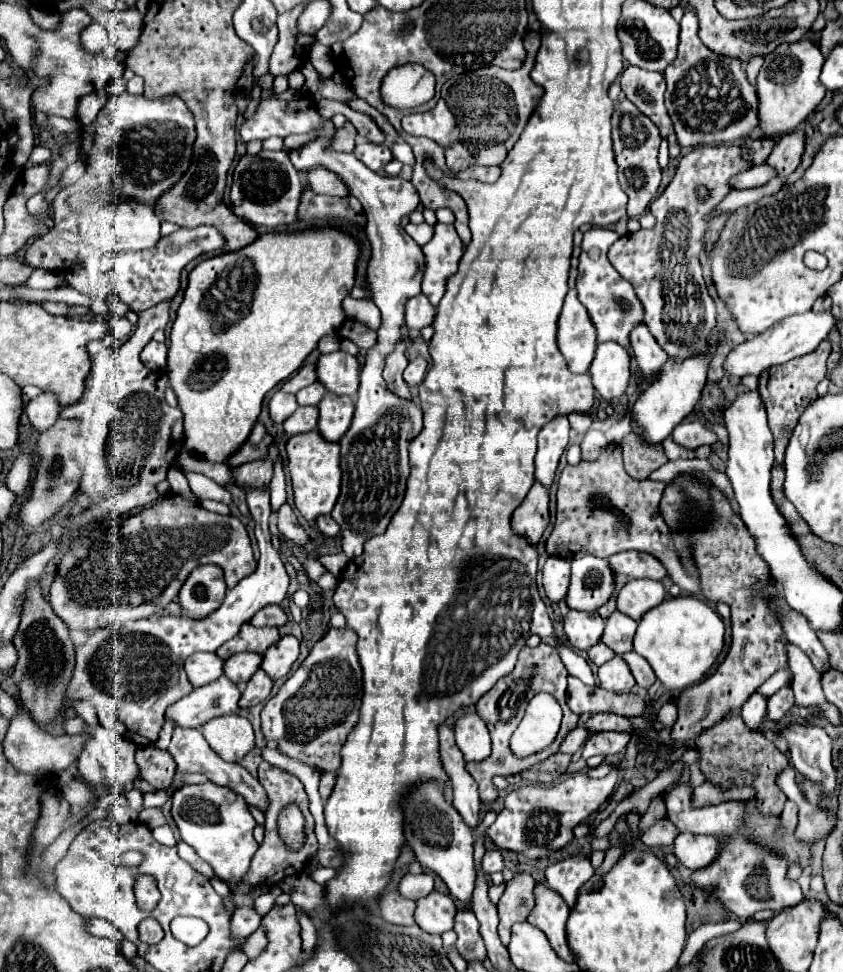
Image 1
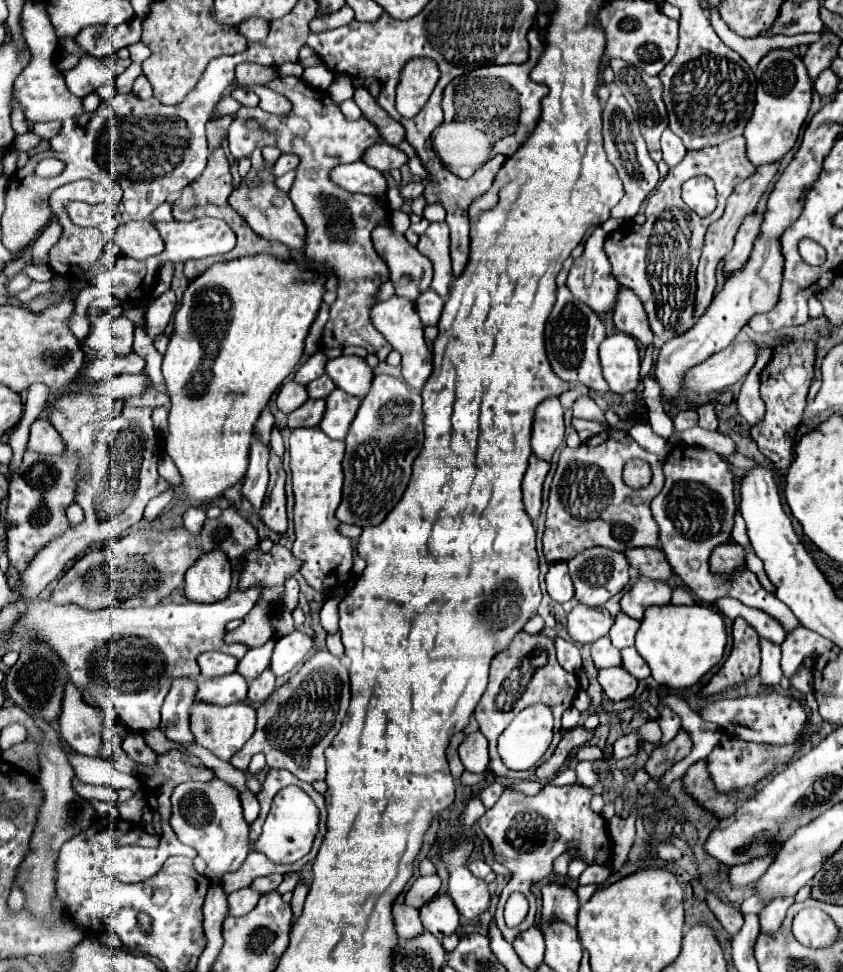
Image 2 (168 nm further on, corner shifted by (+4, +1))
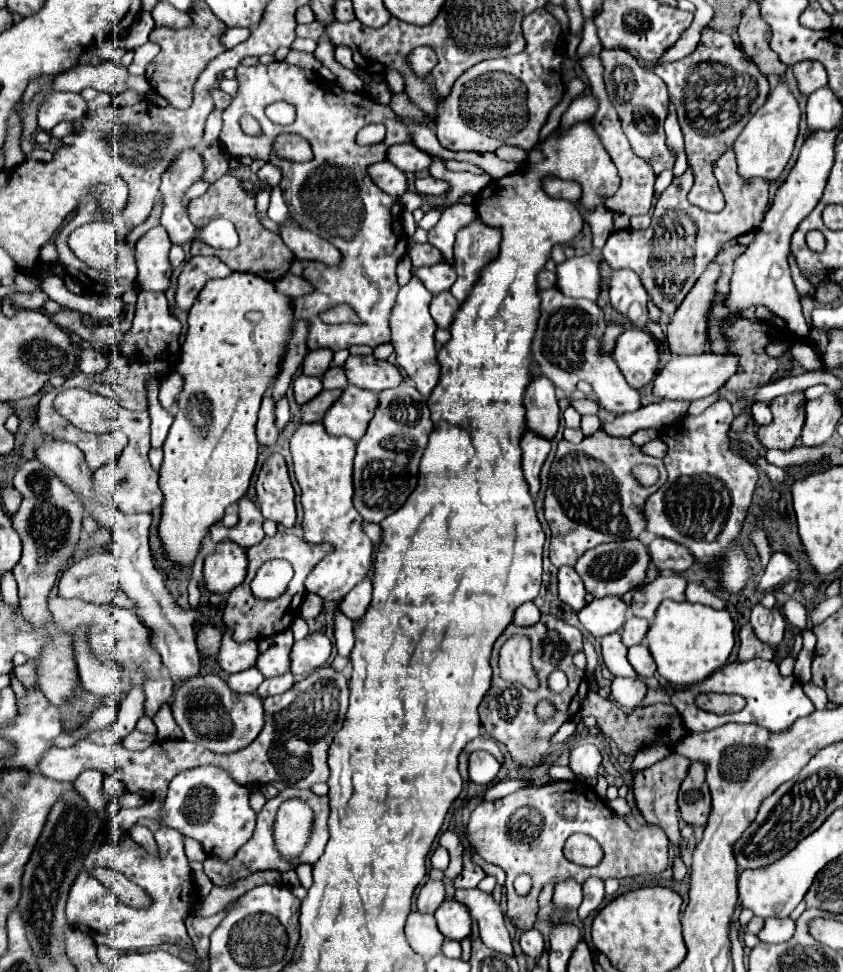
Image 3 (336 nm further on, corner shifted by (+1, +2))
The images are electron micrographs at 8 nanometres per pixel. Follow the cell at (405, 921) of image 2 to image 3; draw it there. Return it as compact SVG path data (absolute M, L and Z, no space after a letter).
M410 912L404 932L406 932L408 944L412 946L412 950L416 950L416 954L420 954L420 956L440 954L440 946L444 942L444 936L436 928L432 914Z

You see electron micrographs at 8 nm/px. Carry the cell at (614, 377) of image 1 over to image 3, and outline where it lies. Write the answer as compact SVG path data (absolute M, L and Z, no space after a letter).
M628 328L624 334L620 334L620 338L616 338L612 358L624 374L626 382L638 390L646 386L656 374L658 344L654 338L650 338L648 332Z

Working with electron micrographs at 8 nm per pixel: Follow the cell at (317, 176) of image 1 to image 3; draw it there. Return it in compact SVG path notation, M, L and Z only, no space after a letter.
M378 162L368 166L368 176L374 180L374 184L384 190L390 196L402 196L408 190L408 182L404 172L400 172L394 164L390 162Z

